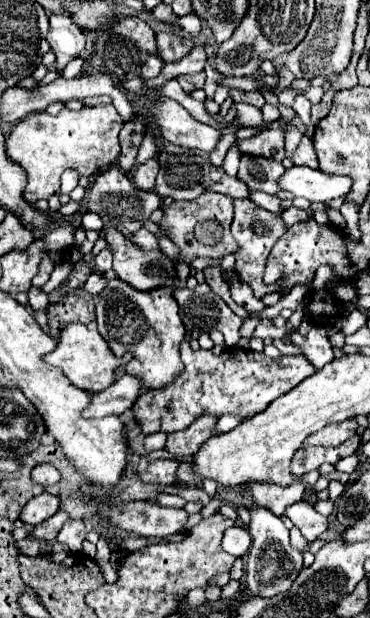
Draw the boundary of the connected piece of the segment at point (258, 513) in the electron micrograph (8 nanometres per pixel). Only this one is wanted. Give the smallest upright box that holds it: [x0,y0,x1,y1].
[240,483,302,597]

